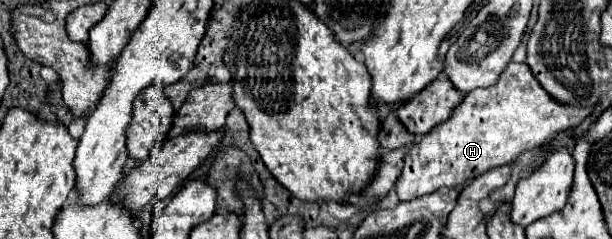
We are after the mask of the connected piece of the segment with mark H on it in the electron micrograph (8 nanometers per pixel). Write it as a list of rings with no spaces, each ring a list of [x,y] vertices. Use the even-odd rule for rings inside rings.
[[[509,63],[493,87],[467,93],[445,123],[433,127],[411,147],[395,193],[401,201],[411,201],[439,187],[463,187],[481,173],[513,163],[521,153],[545,145],[557,133],[579,127],[591,111],[591,107],[565,105],[553,99],[527,63]]]

